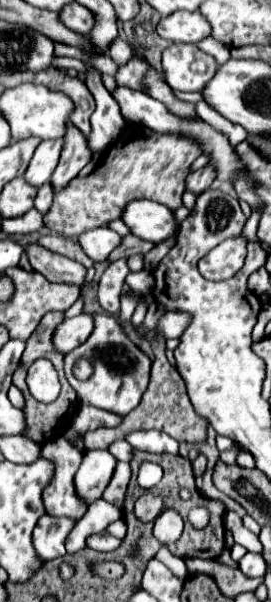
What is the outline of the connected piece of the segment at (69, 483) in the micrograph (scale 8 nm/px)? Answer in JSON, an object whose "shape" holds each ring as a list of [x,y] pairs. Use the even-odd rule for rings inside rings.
{"shape":[[[59,437],[43,445],[41,457],[51,457],[55,461],[53,485],[43,493],[47,513],[55,517],[75,517],[75,521],[79,521],[89,509],[89,505],[83,505],[75,493],[75,473],[83,453],[64,437]]]}

